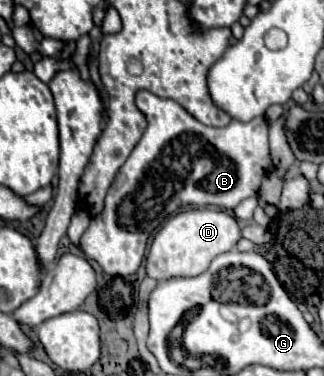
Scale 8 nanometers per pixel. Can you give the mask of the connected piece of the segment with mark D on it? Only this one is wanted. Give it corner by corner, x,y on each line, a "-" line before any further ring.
187,209
168,217
155,231
145,261
147,275
165,281
173,277
195,277
201,275
213,257
231,251
239,241
239,227
235,217
227,215
221,209

